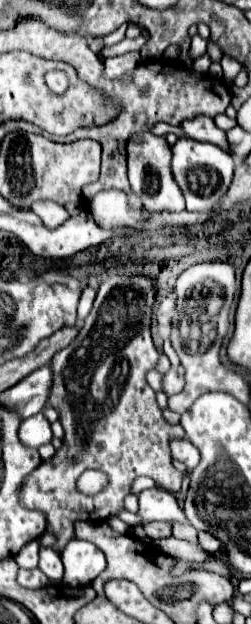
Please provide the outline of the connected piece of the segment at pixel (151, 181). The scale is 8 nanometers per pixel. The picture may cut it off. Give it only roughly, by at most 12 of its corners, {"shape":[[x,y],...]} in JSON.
{"shape":[[165,138],[129,140],[131,190],[151,212],[185,210]]}

